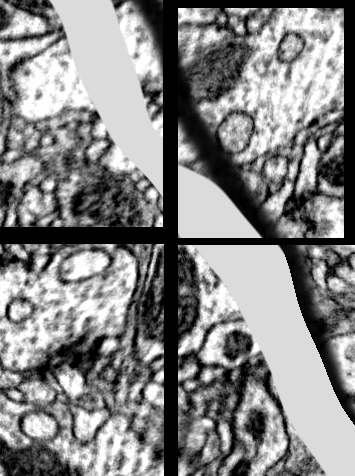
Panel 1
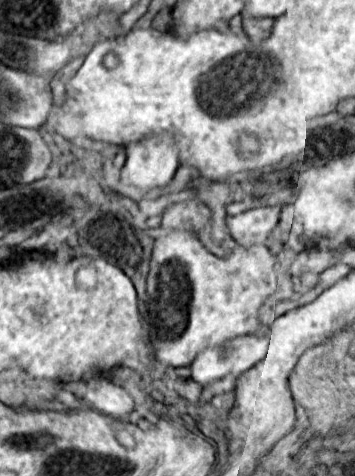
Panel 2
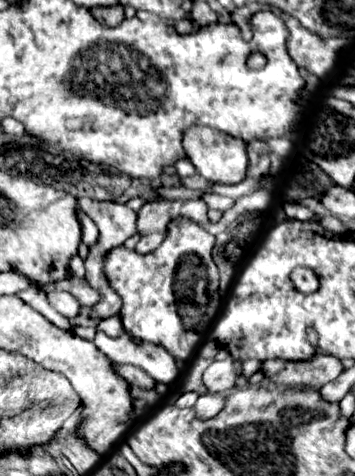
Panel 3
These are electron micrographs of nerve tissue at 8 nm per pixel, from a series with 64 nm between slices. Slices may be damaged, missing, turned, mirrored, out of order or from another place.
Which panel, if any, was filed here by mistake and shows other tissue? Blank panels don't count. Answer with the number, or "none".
none

